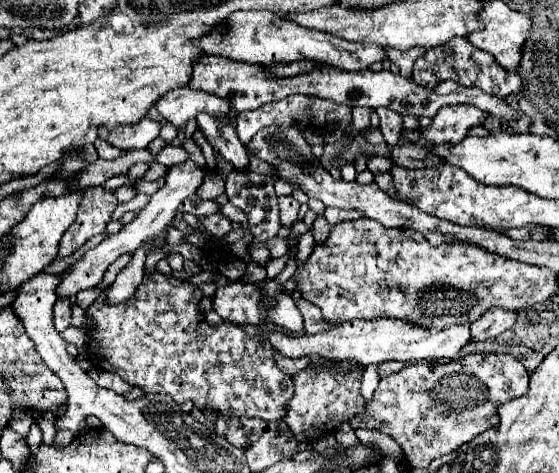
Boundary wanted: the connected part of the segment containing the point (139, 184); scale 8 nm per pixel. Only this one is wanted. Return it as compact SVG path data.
M163 178L155 180L155 182L147 182L147 180L135 180L133 182L137 194L145 194L145 196L153 196L161 186L163 186Z

